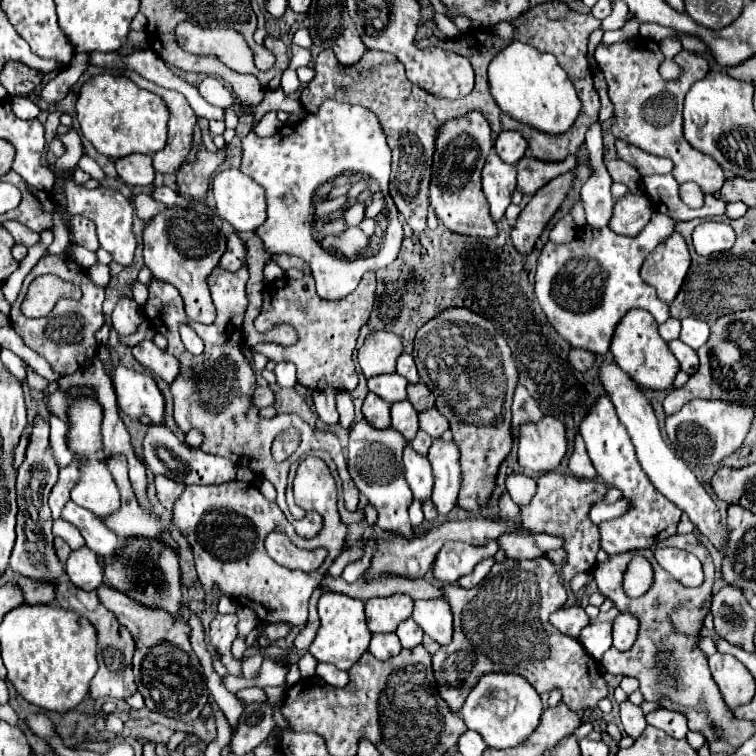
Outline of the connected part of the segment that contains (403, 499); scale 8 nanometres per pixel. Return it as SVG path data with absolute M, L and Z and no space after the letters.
M366 420L350 426L350 440L348 440L348 472L356 484L356 488L374 504L378 512L378 526L382 530L400 532L402 536L412 536L412 524L408 518L408 506L412 502L412 490L404 480L404 466L402 466L402 450L404 450L404 436L394 428L376 430Z

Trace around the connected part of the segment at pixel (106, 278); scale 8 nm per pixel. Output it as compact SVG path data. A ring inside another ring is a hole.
M96 264L96 266L92 266L92 268L88 270L88 276L90 276L92 280L96 280L96 284L106 286L106 284L110 282L110 278L112 278L110 266L106 266L106 264Z

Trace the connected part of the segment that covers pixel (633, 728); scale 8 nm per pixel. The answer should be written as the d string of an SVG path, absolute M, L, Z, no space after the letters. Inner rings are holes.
M630 700L624 702L620 706L620 716L622 716L622 724L624 724L624 730L626 734L632 738L632 740L638 740L640 734L646 730L646 718L644 718L644 712L634 706Z

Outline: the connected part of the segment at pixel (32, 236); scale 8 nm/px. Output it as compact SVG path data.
M6 220L6 222L2 222L2 226L12 234L12 238L16 240L16 244L34 246L34 244L40 240L40 236L38 236L34 230L26 228L24 224L20 224L20 222L16 222L16 220Z

